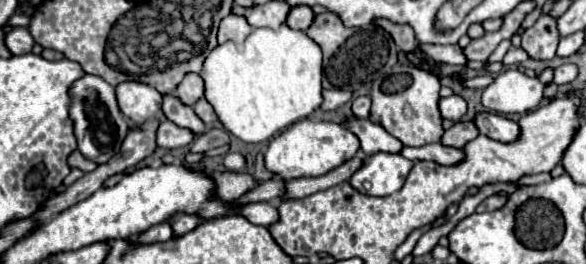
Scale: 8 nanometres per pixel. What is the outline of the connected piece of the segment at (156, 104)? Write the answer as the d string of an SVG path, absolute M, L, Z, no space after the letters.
M121 82L117 86L117 102L121 112L135 124L143 124L161 110L163 96L143 82Z

